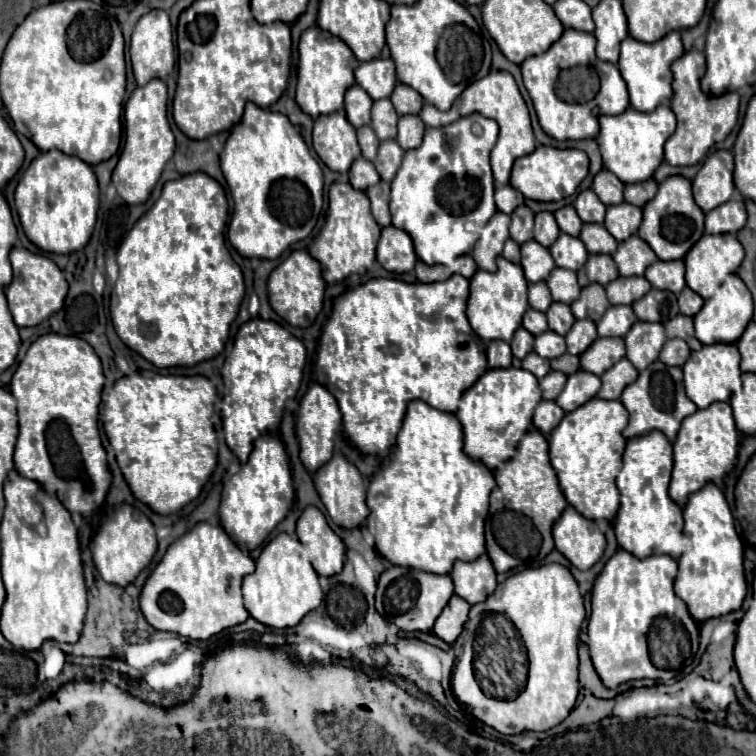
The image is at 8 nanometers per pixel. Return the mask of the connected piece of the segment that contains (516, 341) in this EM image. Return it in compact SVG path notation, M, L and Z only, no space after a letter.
M520 326L520 328L514 332L514 338L512 338L512 342L510 342L512 354L522 360L528 352L532 352L532 344L534 344L534 336L532 336L526 328Z

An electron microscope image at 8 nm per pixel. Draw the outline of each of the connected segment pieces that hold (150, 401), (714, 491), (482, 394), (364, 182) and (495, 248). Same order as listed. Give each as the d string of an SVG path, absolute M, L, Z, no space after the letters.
M144 370L144 372L134 372L130 376L122 376L120 380L116 380L116 384L112 388L102 394L101 404L99 407L99 422L103 425L105 436L108 436L108 442L110 446L114 448L116 452L116 460L118 460L118 466L122 468L122 474L130 486L130 490L136 494L136 498L140 498L140 502L148 504L154 512L158 514L172 514L172 512L178 512L182 506L186 506L188 502L192 502L202 486L208 482L214 466L216 466L216 454L218 454L218 444L216 444L216 432L212 428L212 414L214 414L214 400L216 400L216 388L212 386L212 382L206 378L206 376L174 376L174 374L158 374L158 372L152 372L152 370Z
M708 482L688 498L684 506L684 534L690 544L678 560L676 596L686 602L692 618L698 622L738 610L746 596L744 546L736 534L730 506L716 484Z
M490 368L480 380L464 392L456 410L456 418L464 428L464 452L472 456L472 460L484 460L488 468L500 466L508 460L508 428L510 432L526 432L532 424L532 412L536 404L542 400L542 390L538 378L524 368Z
M364 156L356 158L348 170L348 176L350 176L350 184L358 190L366 190L368 186L376 184L376 180L380 180L374 164L370 160L366 160Z
M496 212L480 230L480 238L472 250L472 258L476 260L478 268L484 268L486 272L496 272L496 256L502 254L504 242L510 236L508 228L510 216L504 212Z

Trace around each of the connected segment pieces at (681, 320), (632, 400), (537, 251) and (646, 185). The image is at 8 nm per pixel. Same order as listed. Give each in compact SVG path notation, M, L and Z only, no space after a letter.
M678 314L672 320L668 320L664 324L664 328L666 328L666 336L668 338L682 338L682 340L688 342L688 346L692 350L700 350L702 348L700 340L694 336L694 326L692 326L692 318L690 316Z
M660 360L652 362L648 368L644 368L636 382L628 384L620 396L620 402L626 406L628 414L630 414L630 422L624 428L624 438L632 438L632 436L640 436L644 432L650 430L660 430L668 436L668 440L672 442L678 434L680 422L690 416L692 412L696 412L696 404L686 396L684 392L684 380L682 380L682 368L678 366L666 366Z
M528 240L522 244L522 268L528 282L540 282L548 278L548 272L556 266L548 248L544 248L536 240Z
M648 178L644 182L636 182L636 184L626 184L624 200L642 208L648 200L652 200L652 196L656 194L656 188L658 188L658 182L654 178Z

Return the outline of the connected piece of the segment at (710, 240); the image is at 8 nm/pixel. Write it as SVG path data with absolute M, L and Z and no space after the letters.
M726 232L726 234L704 234L690 248L690 252L684 256L686 284L706 300L724 282L724 276L734 274L738 270L742 260L744 260L744 248L734 234L730 234L730 232Z

